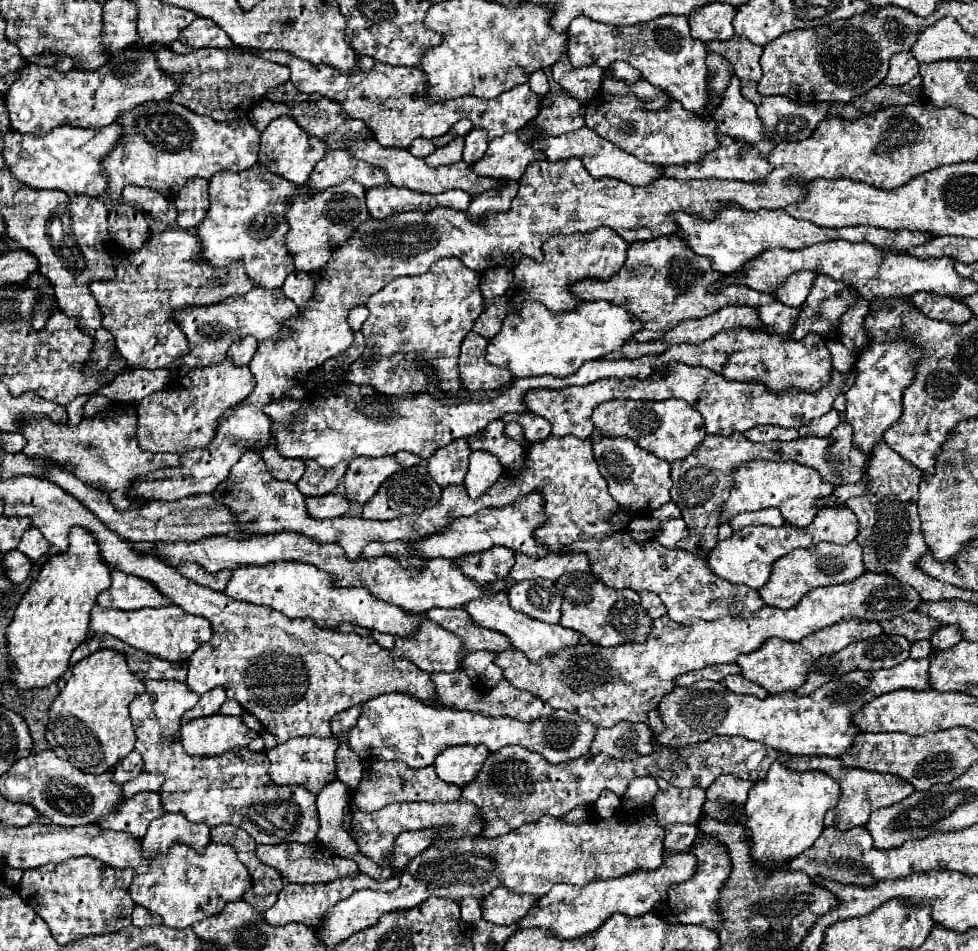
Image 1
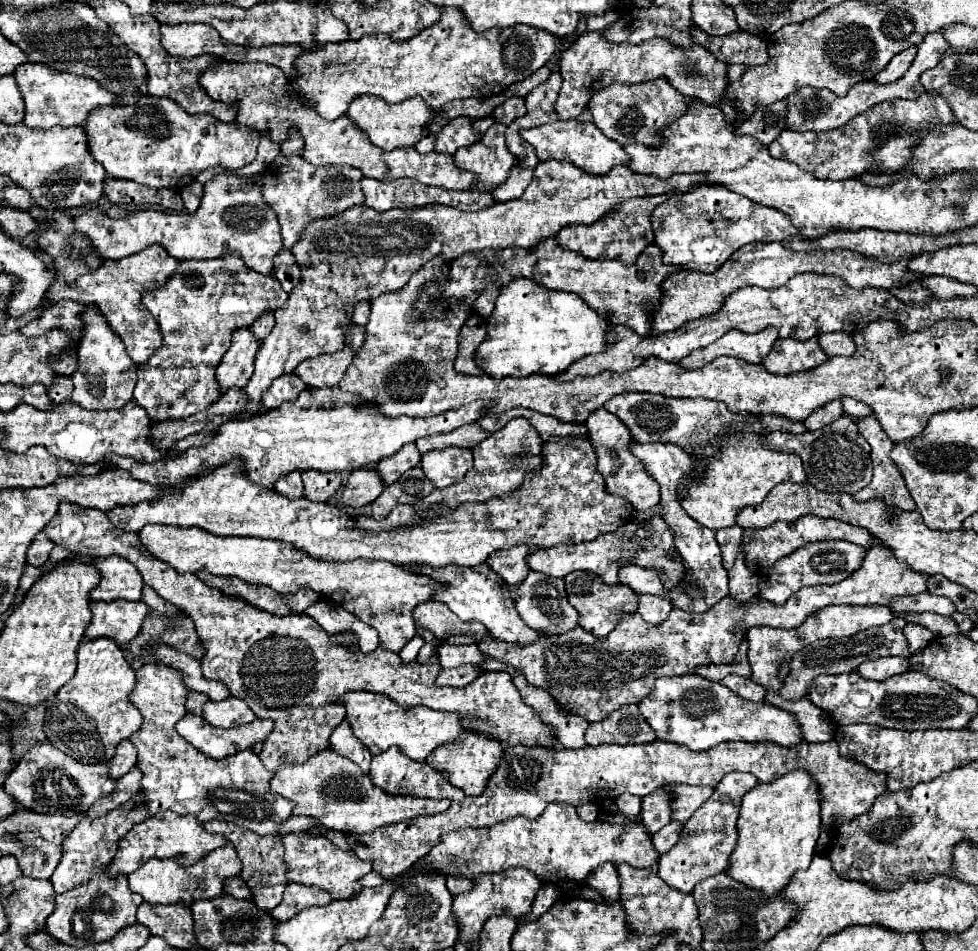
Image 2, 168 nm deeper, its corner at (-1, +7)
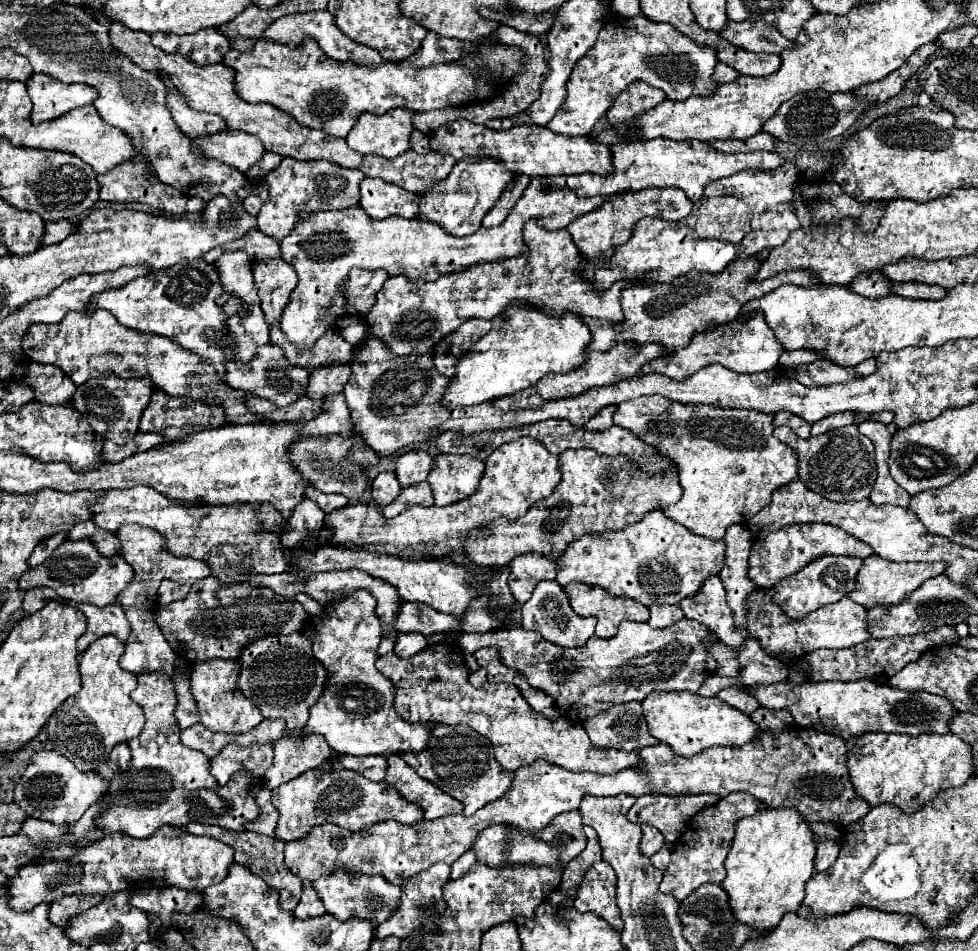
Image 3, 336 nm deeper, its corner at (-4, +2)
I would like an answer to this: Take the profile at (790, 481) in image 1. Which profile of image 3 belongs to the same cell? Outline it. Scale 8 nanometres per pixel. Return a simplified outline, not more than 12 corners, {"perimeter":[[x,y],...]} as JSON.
{"perimeter":[[641,396],[615,424],[673,458],[665,516],[709,540],[799,480],[773,416]]}

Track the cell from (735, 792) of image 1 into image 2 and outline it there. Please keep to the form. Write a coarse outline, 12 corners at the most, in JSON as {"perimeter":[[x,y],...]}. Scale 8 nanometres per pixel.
{"perimeter":[[750,773],[726,775],[660,855],[658,877],[690,895],[724,873]]}

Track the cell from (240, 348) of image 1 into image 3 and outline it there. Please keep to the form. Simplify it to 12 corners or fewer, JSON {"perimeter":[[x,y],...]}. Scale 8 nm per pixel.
{"perimeter":[[283,258],[253,262],[265,322],[273,326],[297,284]]}

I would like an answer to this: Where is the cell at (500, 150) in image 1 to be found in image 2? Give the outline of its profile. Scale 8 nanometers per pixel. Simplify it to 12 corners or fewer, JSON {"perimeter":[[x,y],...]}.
{"perimeter":[[494,123],[482,141],[460,147],[454,163],[476,175],[474,189],[492,191],[518,159],[506,127]]}

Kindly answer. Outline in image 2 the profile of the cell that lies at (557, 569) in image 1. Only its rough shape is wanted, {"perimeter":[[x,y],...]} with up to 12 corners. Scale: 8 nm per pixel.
{"perimeter":[[660,515],[588,543],[538,549],[532,571],[590,571],[618,585],[622,563],[660,569],[666,589],[684,565]]}

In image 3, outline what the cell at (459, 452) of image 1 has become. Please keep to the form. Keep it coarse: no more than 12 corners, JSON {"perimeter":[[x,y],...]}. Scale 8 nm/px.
{"perimeter":[[437,454],[427,482],[435,506],[469,496],[483,462]]}

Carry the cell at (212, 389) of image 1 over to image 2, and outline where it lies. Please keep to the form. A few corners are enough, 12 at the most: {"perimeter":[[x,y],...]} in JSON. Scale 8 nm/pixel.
{"perimeter":[[248,327],[234,331],[216,369],[222,393],[246,387],[258,343]]}

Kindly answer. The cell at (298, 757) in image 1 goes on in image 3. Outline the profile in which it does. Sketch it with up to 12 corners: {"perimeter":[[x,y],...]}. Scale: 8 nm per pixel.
{"perimeter":[[337,760],[271,790],[277,838],[359,832],[423,810]]}

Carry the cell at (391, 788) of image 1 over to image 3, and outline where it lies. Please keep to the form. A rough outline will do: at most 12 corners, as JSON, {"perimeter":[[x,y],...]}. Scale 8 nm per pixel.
{"perimeter":[[389,756],[385,782],[427,820],[463,812],[459,800]]}

